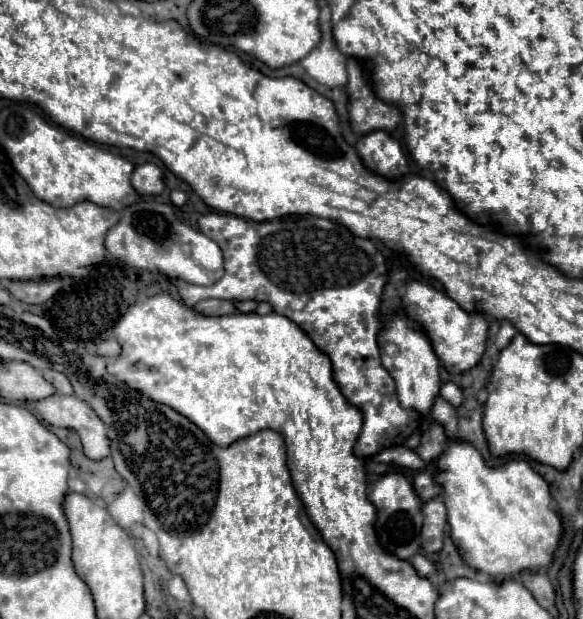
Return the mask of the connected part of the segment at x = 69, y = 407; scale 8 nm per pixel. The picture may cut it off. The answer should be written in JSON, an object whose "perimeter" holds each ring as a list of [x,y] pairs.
{"perimeter":[[[53,394],[53,398],[45,398],[41,402],[37,402],[37,408],[39,408],[39,414],[41,418],[51,424],[51,426],[57,426],[57,428],[71,428],[79,434],[81,438],[81,444],[83,444],[83,452],[87,458],[91,460],[103,460],[111,454],[111,440],[107,438],[107,426],[103,424],[103,420],[95,414],[95,410],[79,400],[77,396],[63,396],[63,394]]]}

